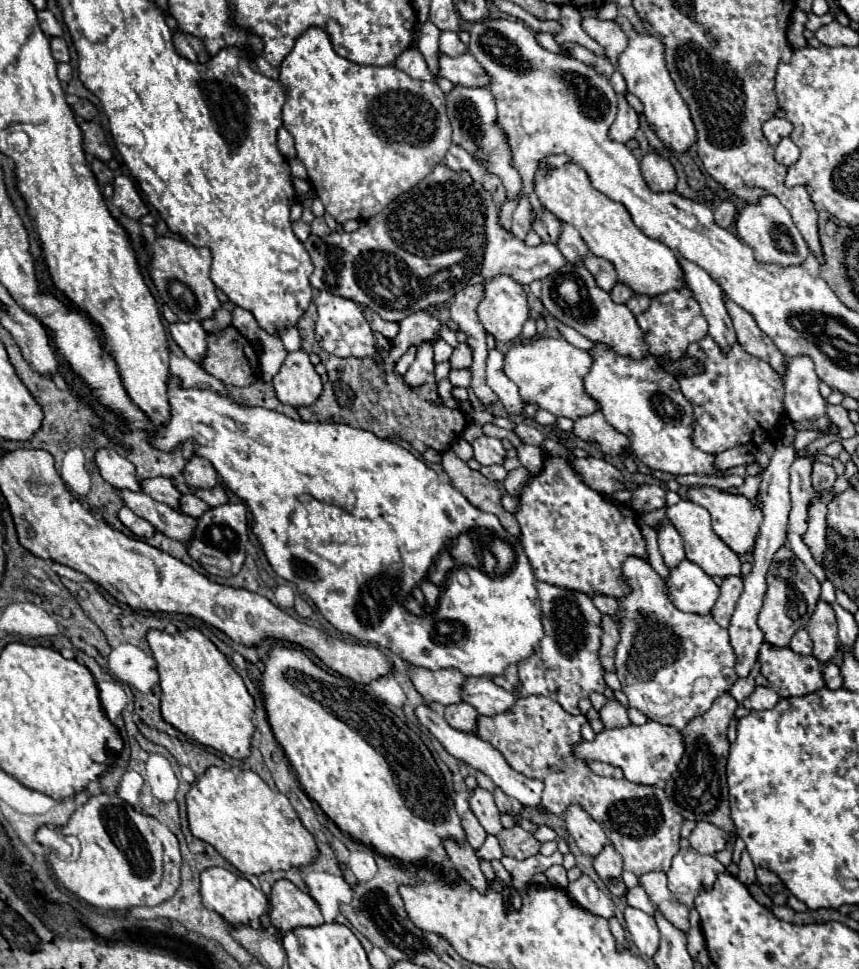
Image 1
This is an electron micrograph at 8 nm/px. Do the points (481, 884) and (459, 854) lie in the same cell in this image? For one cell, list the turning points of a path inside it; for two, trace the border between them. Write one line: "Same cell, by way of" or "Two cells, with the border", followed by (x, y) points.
Same cell, by way of (481, 881)

